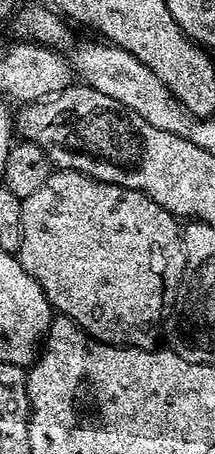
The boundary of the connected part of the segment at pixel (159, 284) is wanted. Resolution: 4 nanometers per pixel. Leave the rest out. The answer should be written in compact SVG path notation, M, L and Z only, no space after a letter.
M62 169L52 171L46 181L42 183L42 187L39 187L38 191L30 195L29 198L21 200L20 206L22 207L22 231L24 232L18 246L20 264L44 289L53 310L57 314L70 318L79 329L83 329L95 341L102 341L106 345L127 346L131 342L128 341L131 337L140 337L143 335L144 329L158 324L160 316L163 313L165 316L170 303L175 302L188 254L184 250L182 225L176 216L170 211L166 211L166 207L154 203L154 199L150 199L142 191L127 189L121 185L108 185L105 181L94 181L91 177L84 177L81 173L75 173L73 169Z

